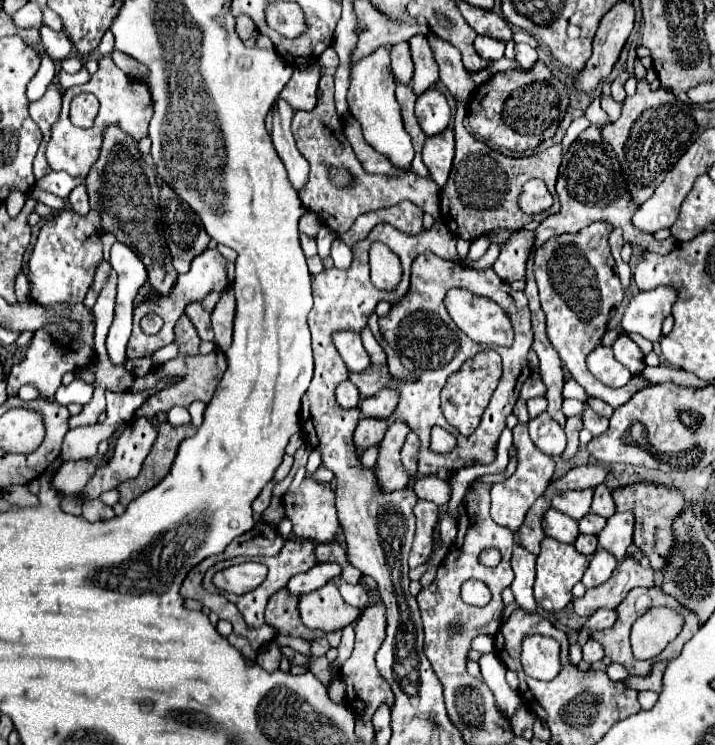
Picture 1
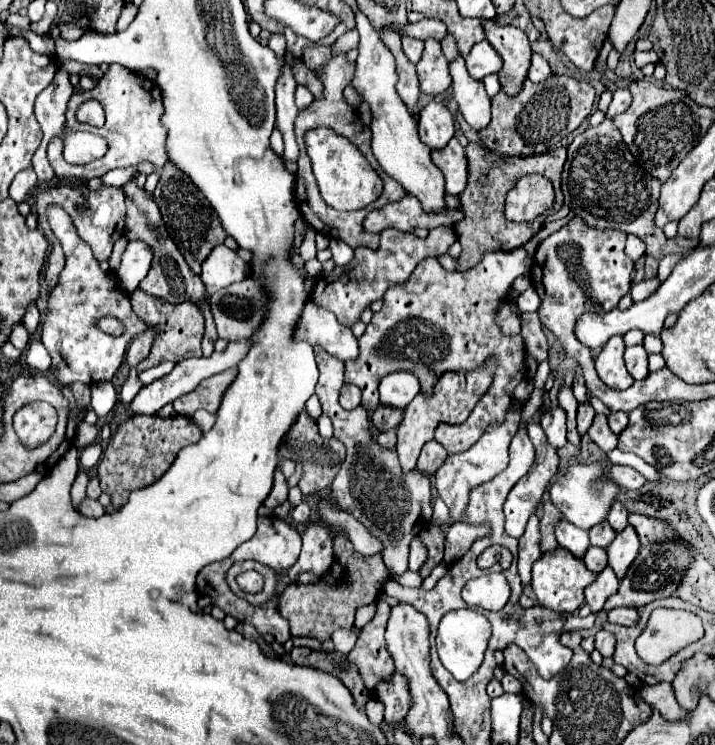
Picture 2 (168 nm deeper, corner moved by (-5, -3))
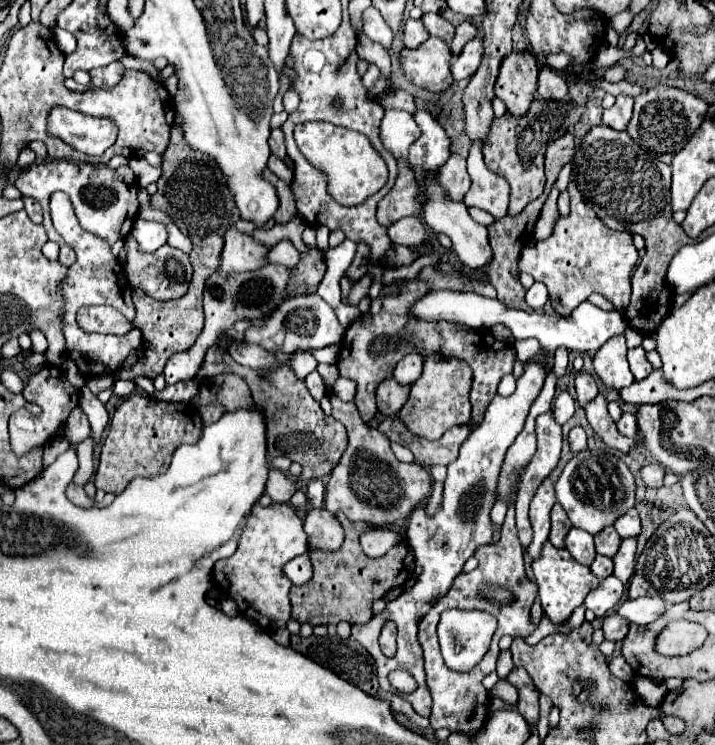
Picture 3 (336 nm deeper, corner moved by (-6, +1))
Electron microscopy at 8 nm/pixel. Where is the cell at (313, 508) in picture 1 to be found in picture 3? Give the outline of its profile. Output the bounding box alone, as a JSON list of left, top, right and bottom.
[360,527,404,557]

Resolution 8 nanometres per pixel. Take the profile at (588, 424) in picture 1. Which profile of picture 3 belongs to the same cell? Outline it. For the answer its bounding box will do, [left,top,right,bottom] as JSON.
[586,395,634,453]

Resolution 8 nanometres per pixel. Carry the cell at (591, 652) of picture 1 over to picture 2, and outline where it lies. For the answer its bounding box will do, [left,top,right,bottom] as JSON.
[595,629,615,657]

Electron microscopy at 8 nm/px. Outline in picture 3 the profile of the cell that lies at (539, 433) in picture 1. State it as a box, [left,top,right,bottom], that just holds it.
[552,393,574,425]

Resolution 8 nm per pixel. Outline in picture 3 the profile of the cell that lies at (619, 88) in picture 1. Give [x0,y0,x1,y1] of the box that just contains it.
[604,95,632,131]

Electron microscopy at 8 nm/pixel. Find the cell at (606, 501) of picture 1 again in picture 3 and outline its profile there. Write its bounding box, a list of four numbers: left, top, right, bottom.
[614,509,640,539]

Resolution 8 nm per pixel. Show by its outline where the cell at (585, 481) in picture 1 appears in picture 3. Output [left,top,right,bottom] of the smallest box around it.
[640,463,664,487]

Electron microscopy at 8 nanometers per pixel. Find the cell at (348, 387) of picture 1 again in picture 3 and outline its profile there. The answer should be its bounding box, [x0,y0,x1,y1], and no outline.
[334,377,356,401]

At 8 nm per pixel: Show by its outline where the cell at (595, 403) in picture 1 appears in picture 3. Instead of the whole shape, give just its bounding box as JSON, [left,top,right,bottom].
[616,413,636,437]

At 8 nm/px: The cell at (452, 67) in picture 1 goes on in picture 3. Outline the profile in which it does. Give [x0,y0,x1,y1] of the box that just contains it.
[464,141,508,219]

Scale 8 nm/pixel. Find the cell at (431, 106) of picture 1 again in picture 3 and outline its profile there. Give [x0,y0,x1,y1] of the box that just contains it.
[410,109,450,185]

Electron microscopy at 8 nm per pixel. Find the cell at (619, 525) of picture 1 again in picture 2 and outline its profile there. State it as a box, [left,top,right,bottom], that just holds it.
[607,525,639,579]

